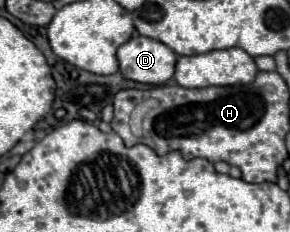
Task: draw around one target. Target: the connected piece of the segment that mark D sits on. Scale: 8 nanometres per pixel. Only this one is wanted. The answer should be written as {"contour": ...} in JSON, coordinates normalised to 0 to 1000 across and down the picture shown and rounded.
{"contour":[[[483,147],[407,207],[421,328],[490,362],[572,362],[600,328],[607,259],[607,224],[572,190]]]}

